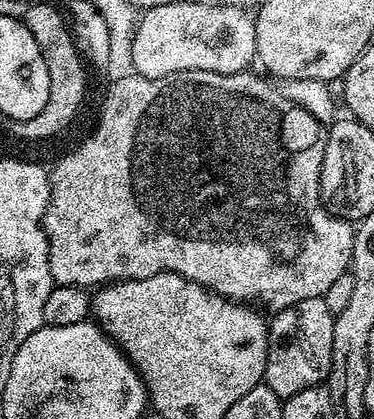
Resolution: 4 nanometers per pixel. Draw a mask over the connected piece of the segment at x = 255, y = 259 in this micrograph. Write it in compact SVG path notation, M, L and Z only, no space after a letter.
M187 69L157 78L137 75L134 80L123 80L123 83L114 88L107 101L102 128L96 132L94 139L83 145L71 159L63 161L59 169L52 170L49 176L55 188L55 199L47 204L41 227L47 236L51 279L56 285L73 284L77 288L91 290L106 282L140 280L158 272L176 272L198 284L204 284L219 296L240 302L254 302L256 305L264 304L270 310L278 310L293 306L297 302L305 302L305 298L326 297L327 291L342 276L344 279L348 275L355 228L352 221L338 215L330 216L323 209L324 201L319 191L324 125L301 105L291 101L279 88L275 89L273 85L266 84L253 73L254 71L244 70L221 74L211 73L209 70Z

